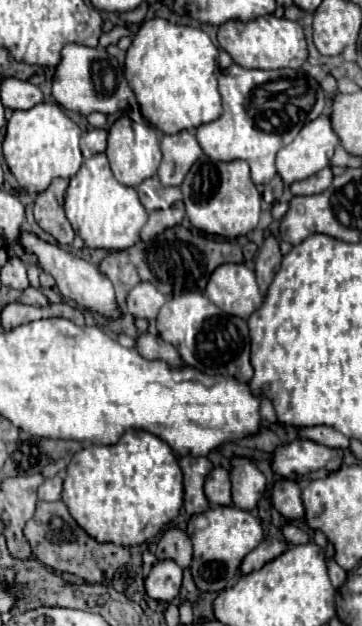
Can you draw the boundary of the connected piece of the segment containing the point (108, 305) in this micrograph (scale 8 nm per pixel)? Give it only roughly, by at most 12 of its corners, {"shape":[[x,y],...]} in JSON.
{"shape":[[30,232],[20,234],[66,300],[120,318],[98,266]]}

